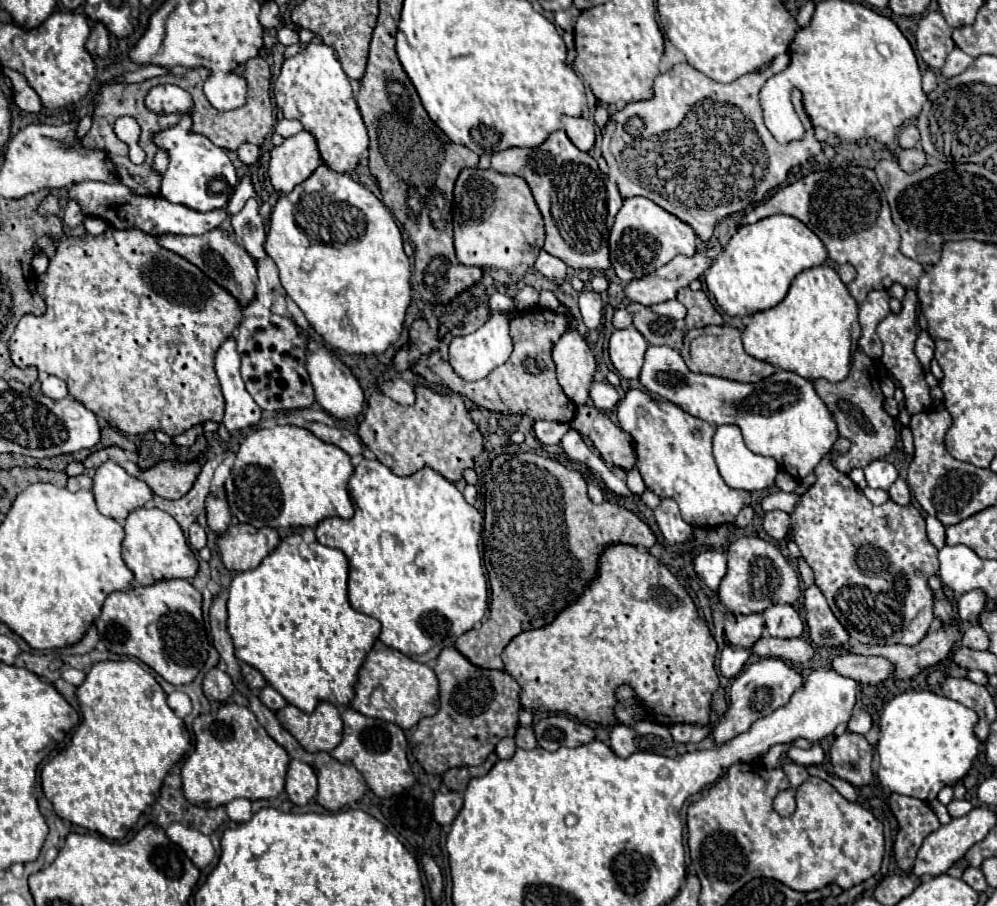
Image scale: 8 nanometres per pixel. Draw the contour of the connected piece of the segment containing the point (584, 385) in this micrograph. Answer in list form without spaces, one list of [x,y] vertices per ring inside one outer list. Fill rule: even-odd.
[[[564,305],[557,309],[569,319],[569,329],[559,337],[553,345],[551,355],[557,367],[557,381],[563,387],[565,395],[575,405],[585,405],[589,399],[589,387],[595,375],[595,357],[587,347],[585,339],[577,333],[574,319],[569,315]]]

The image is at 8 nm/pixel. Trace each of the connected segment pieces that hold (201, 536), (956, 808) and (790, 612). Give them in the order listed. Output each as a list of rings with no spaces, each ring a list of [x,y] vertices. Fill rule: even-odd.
[[[195,521],[193,525],[191,525],[191,529],[189,529],[189,543],[191,543],[191,547],[195,549],[195,551],[199,551],[201,547],[205,547],[205,543],[207,543],[207,535],[205,535],[205,529]]]
[[[953,799],[953,801],[947,805],[947,809],[949,809],[949,815],[951,815],[951,817],[963,817],[965,813],[969,813],[969,811],[973,809],[973,805],[971,805],[969,801],[957,801],[957,799]]]
[[[773,605],[763,617],[771,637],[801,637],[805,631],[799,613],[791,605]]]

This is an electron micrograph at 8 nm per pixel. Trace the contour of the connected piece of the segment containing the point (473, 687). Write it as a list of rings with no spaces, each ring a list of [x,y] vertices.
[[[447,647],[437,657],[435,675],[439,679],[441,705],[433,717],[417,723],[411,737],[413,757],[427,773],[441,775],[453,767],[483,765],[487,755],[503,737],[513,737],[519,727],[519,685],[505,671],[477,669],[469,665],[457,649]]]

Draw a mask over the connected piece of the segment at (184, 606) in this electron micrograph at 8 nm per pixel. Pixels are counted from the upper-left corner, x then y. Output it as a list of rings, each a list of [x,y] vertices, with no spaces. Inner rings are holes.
[[[185,579],[159,581],[151,587],[135,585],[129,593],[111,593],[95,625],[99,639],[111,653],[143,661],[171,685],[191,683],[209,657],[201,593]]]

